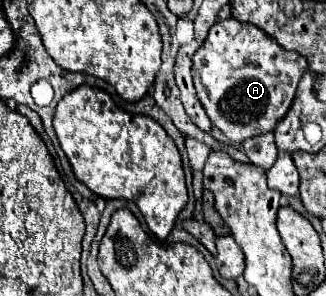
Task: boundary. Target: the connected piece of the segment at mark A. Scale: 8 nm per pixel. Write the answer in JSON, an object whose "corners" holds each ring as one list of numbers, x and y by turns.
{"corners":[[233,17,217,21,193,55,197,97,211,123,231,143,243,143,259,133,275,131,275,125,291,107,303,73,307,73,307,61,299,53,283,49,255,25,243,25]]}

